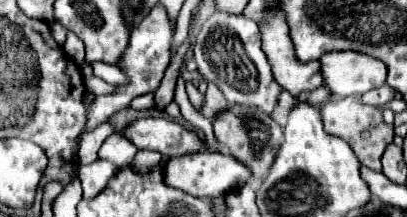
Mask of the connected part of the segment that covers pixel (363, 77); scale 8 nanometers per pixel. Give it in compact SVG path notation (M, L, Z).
M331 51L321 57L321 73L335 97L363 95L385 85L387 67L375 57L355 51Z

